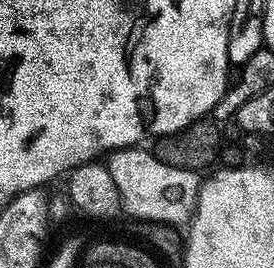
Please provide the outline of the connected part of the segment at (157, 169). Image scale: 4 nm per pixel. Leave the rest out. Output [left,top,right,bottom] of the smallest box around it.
[106,145,200,224]

